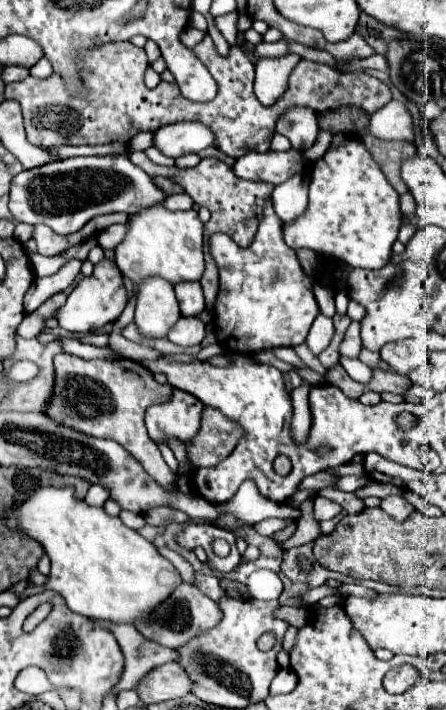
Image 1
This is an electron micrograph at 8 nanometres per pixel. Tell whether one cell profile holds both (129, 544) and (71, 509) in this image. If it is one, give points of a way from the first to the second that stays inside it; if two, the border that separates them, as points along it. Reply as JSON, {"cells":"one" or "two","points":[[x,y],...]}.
{"cells":"one","points":[[102,524]]}

